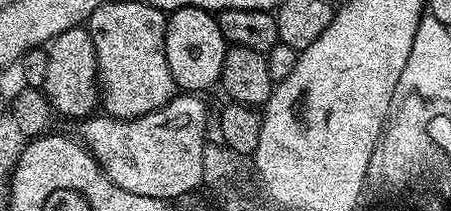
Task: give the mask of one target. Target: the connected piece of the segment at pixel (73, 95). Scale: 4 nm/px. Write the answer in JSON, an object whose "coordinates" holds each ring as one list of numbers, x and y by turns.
{"coordinates":[[86,26,65,29,57,38,51,40,46,48,47,64,42,92,51,103,51,110,56,116,64,115,67,119,82,121,94,114,101,103,99,86,99,66,93,49,91,33]]}

